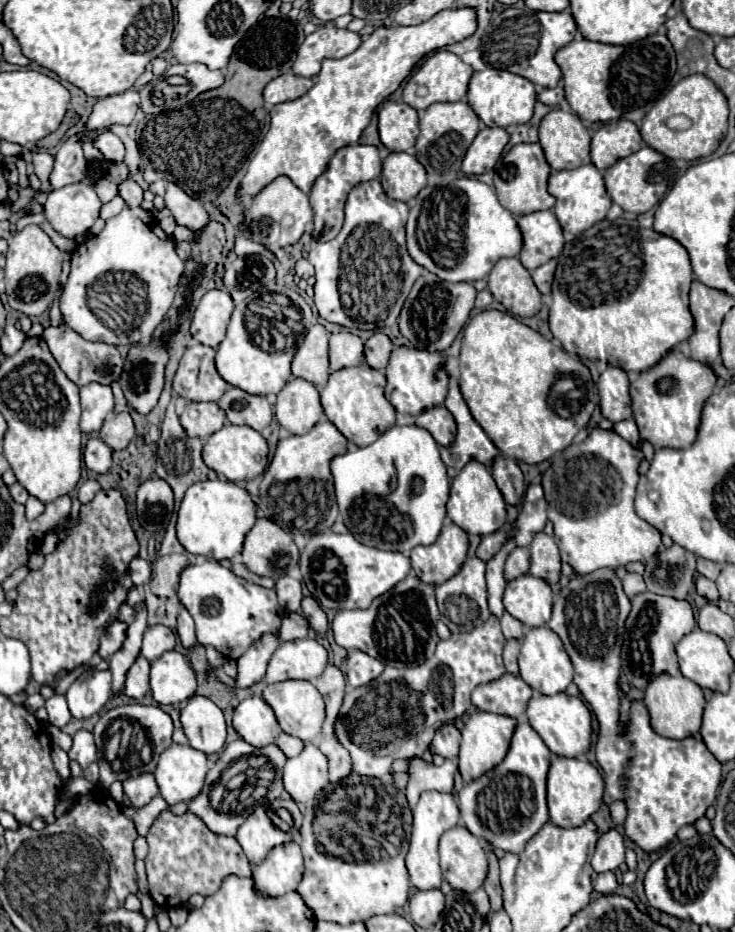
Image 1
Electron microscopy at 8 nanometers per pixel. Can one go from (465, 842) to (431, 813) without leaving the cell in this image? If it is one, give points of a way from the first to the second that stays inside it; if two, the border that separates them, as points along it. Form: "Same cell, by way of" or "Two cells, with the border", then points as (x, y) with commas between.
Two cells, with the border (444, 880), (440, 868), (439, 843), (442, 836), (449, 829), (461, 823)

